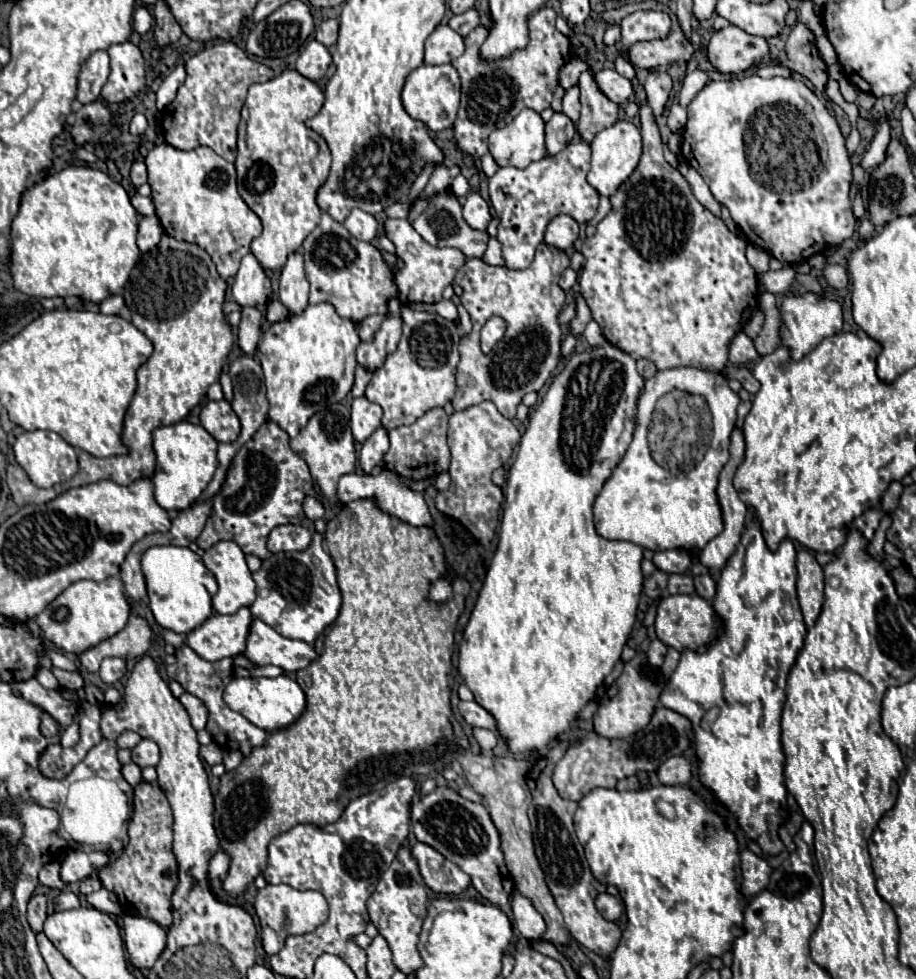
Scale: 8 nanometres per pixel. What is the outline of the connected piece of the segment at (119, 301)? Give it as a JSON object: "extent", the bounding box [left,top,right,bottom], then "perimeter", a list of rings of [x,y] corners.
{"extent":[100,295,124,315],"perimeter":[[[110,295],[100,303],[100,311],[106,315],[116,315],[124,307],[124,299],[120,295]]]}

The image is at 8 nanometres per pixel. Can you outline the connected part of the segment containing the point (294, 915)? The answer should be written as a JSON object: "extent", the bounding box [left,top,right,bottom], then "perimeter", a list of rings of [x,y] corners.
{"extent":[254,885,328,955],"perimeter":[[[266,885],[258,891],[254,901],[256,915],[260,919],[260,937],[262,947],[268,955],[274,955],[282,949],[288,935],[304,935],[322,925],[328,917],[328,903],[318,891],[298,891],[290,885]]]}

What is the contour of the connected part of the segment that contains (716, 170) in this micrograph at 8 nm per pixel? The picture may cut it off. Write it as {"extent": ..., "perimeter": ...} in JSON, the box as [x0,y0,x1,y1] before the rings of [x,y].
{"extent":[684,77,856,263],"perimeter":[[[730,77],[708,83],[688,105],[684,143],[690,145],[688,161],[702,175],[714,199],[728,207],[730,217],[752,245],[768,251],[780,263],[804,263],[814,253],[842,245],[856,231],[850,183],[852,167],[844,137],[834,115],[800,79],[792,77]]]}

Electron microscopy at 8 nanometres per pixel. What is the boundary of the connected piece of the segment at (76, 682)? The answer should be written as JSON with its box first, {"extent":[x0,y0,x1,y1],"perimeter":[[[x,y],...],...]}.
{"extent":[52,667,84,689],"perimeter":[[[52,667],[52,673],[64,689],[80,689],[84,685],[84,679],[78,671],[64,671],[64,669],[58,669],[58,667]]]}

